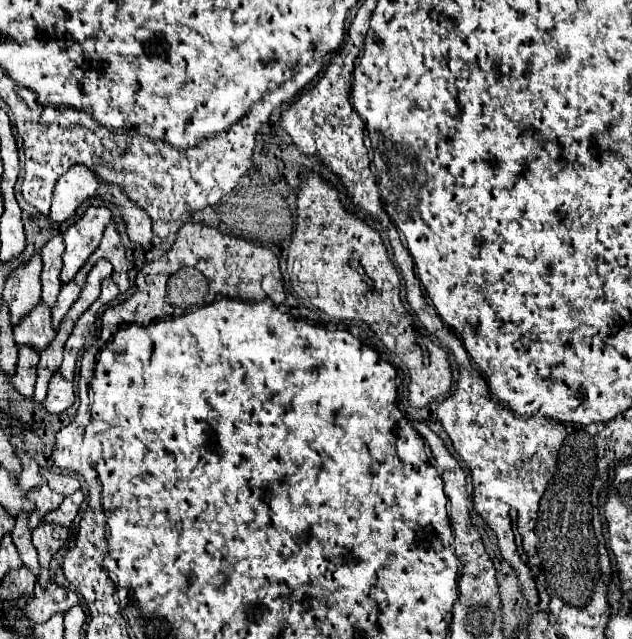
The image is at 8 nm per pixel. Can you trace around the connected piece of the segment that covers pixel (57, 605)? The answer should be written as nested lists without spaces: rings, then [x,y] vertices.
[[[50,581],[46,589],[42,589],[36,583],[32,597],[20,597],[20,609],[34,623],[44,623],[54,613],[64,613],[76,603],[78,603],[78,595],[74,591],[66,591],[66,587],[58,585],[56,581]]]

